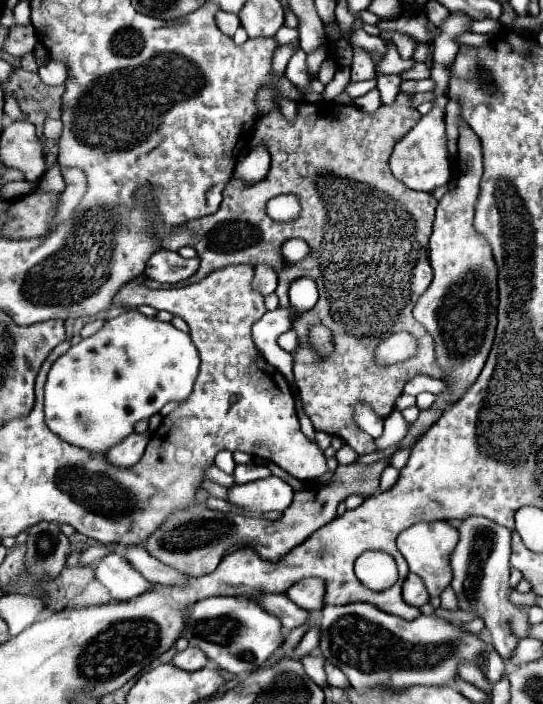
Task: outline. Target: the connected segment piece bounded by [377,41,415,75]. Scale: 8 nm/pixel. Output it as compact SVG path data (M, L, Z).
M385 41L385 43L387 43L387 55L377 65L377 75L383 75L383 73L401 75L405 69L415 65L413 59L401 59L401 55L397 53L397 47L395 47L393 41Z

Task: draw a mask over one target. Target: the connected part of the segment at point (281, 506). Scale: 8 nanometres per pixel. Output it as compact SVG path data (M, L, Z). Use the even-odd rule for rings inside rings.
M271 475L261 481L229 487L227 501L241 513L285 511L293 499L293 489L279 477Z

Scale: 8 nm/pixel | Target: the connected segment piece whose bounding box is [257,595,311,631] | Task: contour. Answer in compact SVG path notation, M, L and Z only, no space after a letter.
M265 595L257 599L269 613L277 615L285 631L291 631L301 625L311 625L311 611L295 605L287 595Z

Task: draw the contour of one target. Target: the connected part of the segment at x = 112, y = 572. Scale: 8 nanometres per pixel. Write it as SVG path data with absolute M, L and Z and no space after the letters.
M119 553L105 555L95 567L95 577L117 601L133 599L151 589L151 583L145 581L145 577L141 577L141 573L137 573Z

